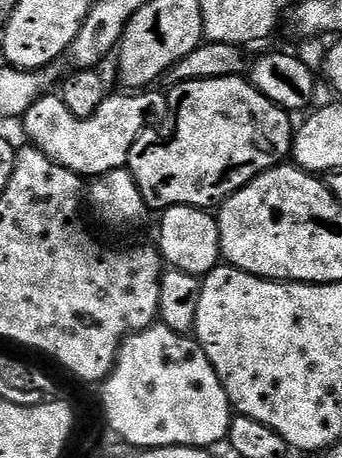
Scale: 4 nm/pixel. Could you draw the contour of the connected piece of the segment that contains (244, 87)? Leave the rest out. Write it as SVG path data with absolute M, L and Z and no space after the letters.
M232 76L230 78L214 78L213 80L189 80L188 82L176 82L170 88L172 90L168 89L166 91L167 115L163 117L162 122L143 130L141 136L137 136L137 140L129 152L129 160L126 164L126 169L130 170L147 208L152 211L155 209L155 212L168 210L170 206L211 208L211 205L214 207L216 204L222 203L223 199L228 198L230 194L238 192L242 186L248 186L257 175L263 174L266 170L272 170L273 167L288 161L293 141L292 115L288 111L282 110L277 104L273 104L273 100L269 100L261 92L257 92L257 88L251 85L246 77Z

